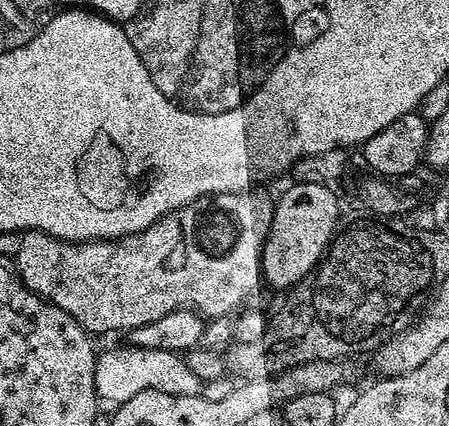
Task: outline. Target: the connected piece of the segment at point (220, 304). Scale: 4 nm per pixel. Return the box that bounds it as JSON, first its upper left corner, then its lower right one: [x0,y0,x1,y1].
[16,190,273,333]

